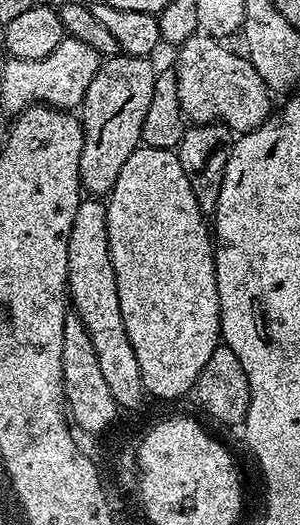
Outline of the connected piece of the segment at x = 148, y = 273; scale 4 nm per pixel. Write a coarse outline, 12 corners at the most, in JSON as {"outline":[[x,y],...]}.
{"outline":[[174,150],[106,202],[120,316],[154,398],[222,332],[211,231]]}

